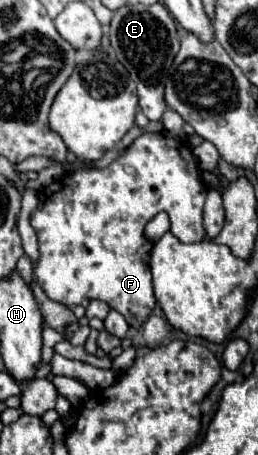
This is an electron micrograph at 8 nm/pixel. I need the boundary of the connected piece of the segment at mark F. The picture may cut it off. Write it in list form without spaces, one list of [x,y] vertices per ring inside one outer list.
[[[143,133],[133,141],[127,153],[115,159],[109,167],[69,173],[51,187],[39,193],[39,207],[31,217],[31,225],[39,239],[39,261],[33,269],[35,279],[53,301],[67,307],[87,307],[91,299],[101,299],[109,307],[117,309],[131,327],[139,329],[155,307],[151,271],[147,265],[151,243],[147,243],[143,235],[145,223],[159,211],[165,211],[171,219],[171,231],[179,237],[179,241],[195,243],[205,239],[203,203],[207,187],[201,183],[201,173],[191,147],[167,133]]]

